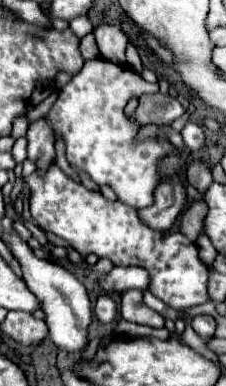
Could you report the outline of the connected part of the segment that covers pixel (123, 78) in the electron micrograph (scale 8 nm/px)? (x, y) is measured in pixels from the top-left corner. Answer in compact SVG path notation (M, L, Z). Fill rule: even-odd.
M94 58L86 60L82 70L60 90L54 106L46 114L54 138L62 138L66 144L68 164L86 172L98 186L110 186L120 202L138 210L152 206L154 188L162 176L160 162L176 152L176 146L158 136L138 140L140 126L128 122L124 116L130 98L152 92L158 92L158 84L148 84L128 66Z

